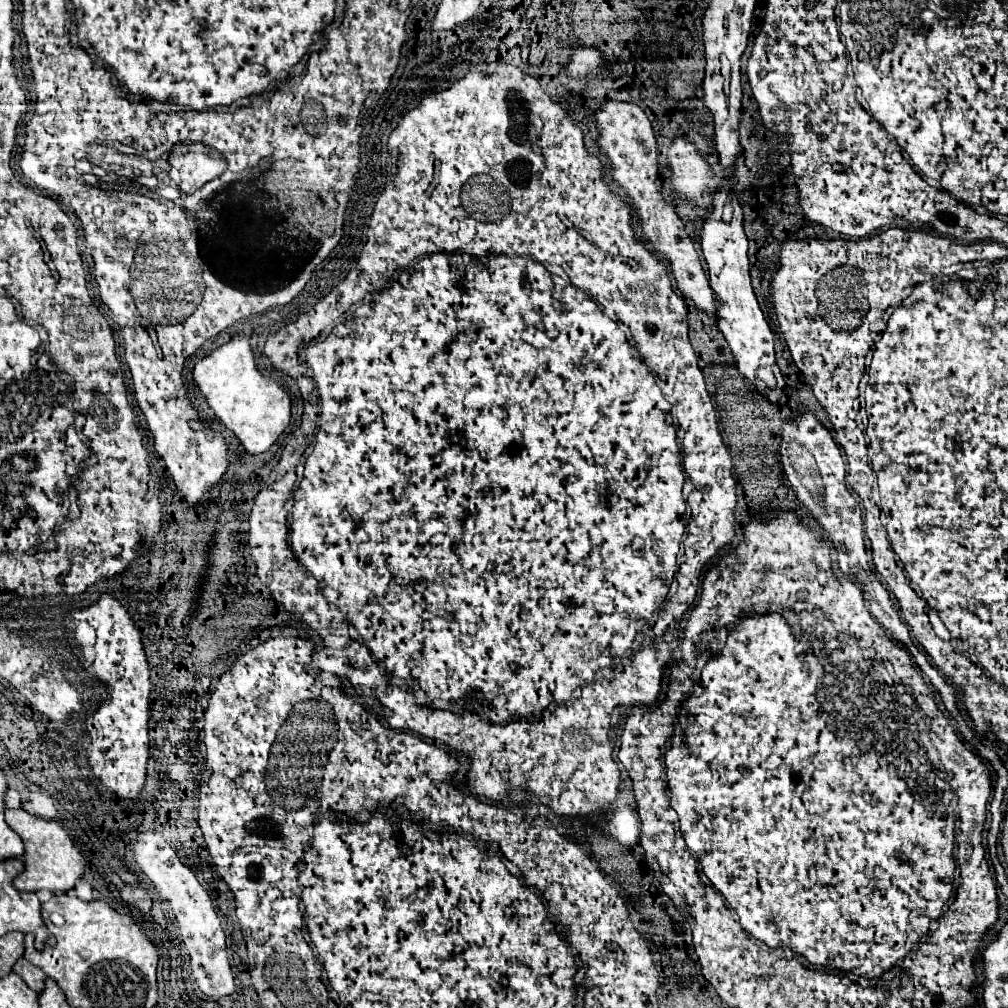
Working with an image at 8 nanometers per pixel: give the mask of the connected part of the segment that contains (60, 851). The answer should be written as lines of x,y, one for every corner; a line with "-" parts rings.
6,808
4,814
6,814
6,824
24,842
24,872
20,872
12,880
14,888
26,890
26,892
36,892
40,888
46,888
56,894
70,890
84,872
84,858
78,852
78,848
72,844
68,832
54,820
44,820
44,818
32,816
22,808
18,808
18,810

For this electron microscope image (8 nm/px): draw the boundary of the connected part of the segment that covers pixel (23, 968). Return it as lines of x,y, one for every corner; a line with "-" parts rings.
20,958
16,964
14,964
14,972
28,984
28,988
32,988
34,992
40,992
42,988
44,988
44,980
46,980
46,974
38,968
38,966
34,966
34,964
30,964
28,960
24,960
24,958

